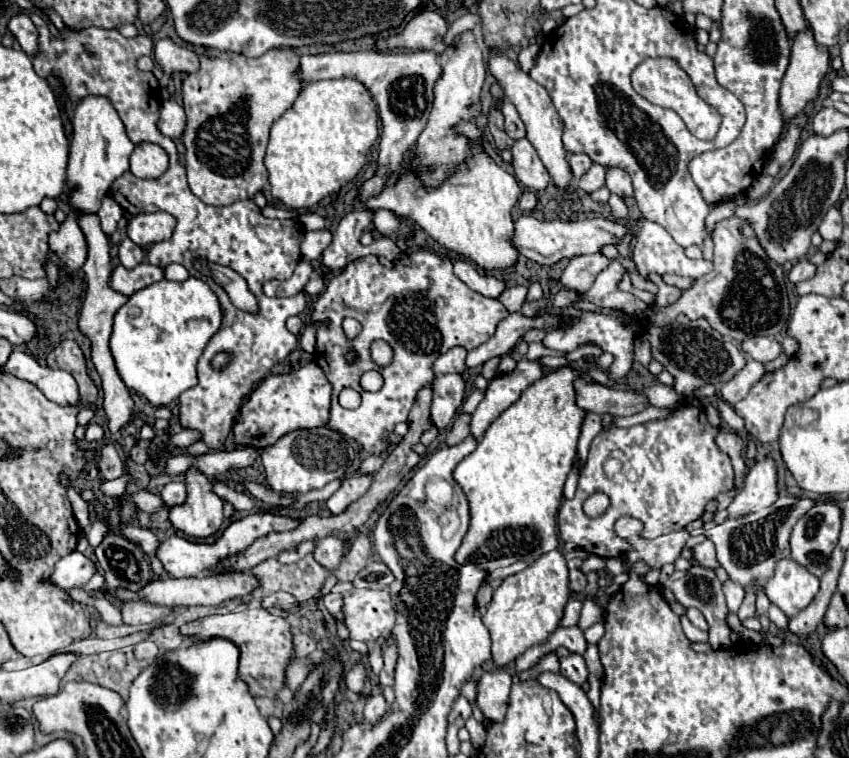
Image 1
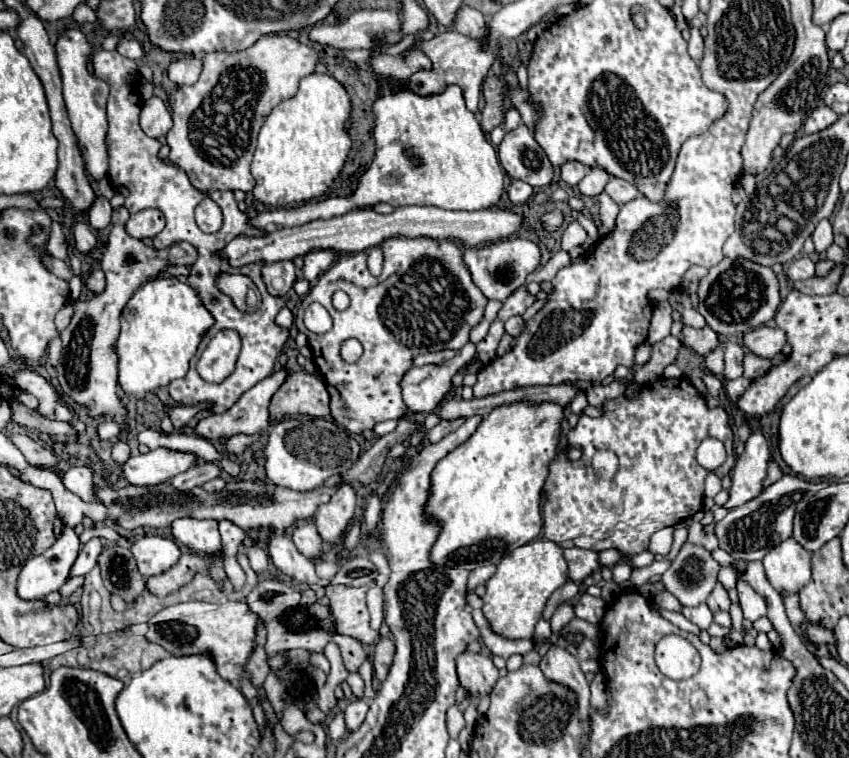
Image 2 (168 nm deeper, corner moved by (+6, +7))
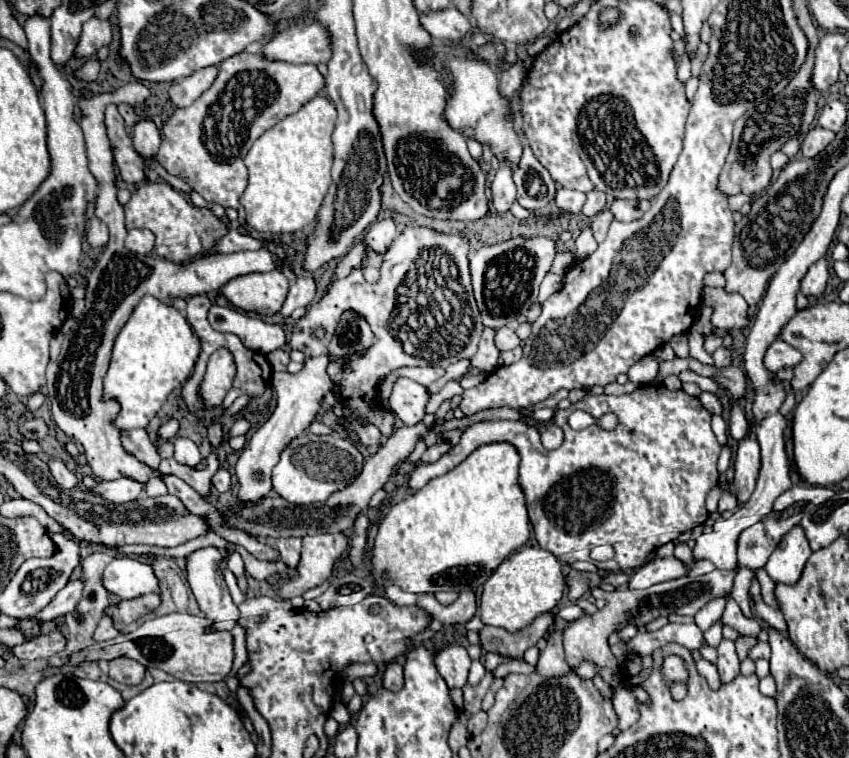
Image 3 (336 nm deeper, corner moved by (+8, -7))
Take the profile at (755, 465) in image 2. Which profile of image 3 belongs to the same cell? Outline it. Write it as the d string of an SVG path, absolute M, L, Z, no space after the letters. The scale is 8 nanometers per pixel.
M746 436L738 442L734 456L734 486L738 504L744 504L752 496L758 472L760 472L760 446L754 438Z

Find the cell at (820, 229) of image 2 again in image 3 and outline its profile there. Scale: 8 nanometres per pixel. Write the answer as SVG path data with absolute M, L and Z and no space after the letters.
M820 260L820 262L816 262L810 270L808 270L808 274L804 276L804 280L802 280L802 286L800 286L800 290L806 294L806 296L822 296L824 294L824 290L826 290L826 282L828 282L828 266L826 266L826 260Z

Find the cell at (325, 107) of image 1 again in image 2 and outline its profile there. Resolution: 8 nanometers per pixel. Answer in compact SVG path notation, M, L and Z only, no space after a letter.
M314 72L302 78L298 92L292 98L274 106L274 110L266 116L262 124L258 146L252 160L252 176L256 180L254 198L274 208L290 208L290 204L302 204L306 200L322 196L342 172L346 158L352 150L352 138L346 130L350 114L352 114L352 102L348 90L334 76Z

